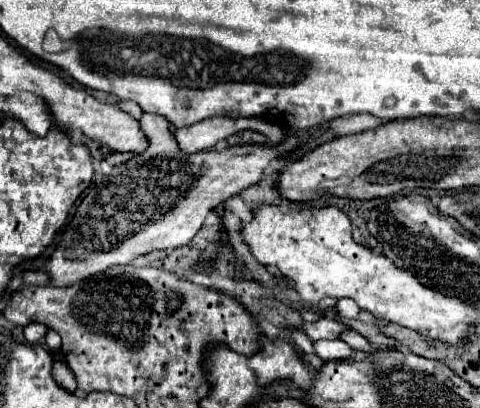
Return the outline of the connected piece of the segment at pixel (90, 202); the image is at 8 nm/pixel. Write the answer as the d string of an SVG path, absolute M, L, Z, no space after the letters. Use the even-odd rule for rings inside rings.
M143 113L141 129L149 137L149 143L151 143L149 151L143 151L141 155L135 155L131 161L115 167L115 171L111 171L111 177L103 185L99 185L99 189L91 189L83 197L81 205L71 217L71 223L61 235L59 245L55 247L53 255L47 259L45 273L49 275L49 281L53 287L75 285L77 281L83 281L85 277L91 277L93 273L103 273L105 269L113 265L129 265L135 257L143 253L151 253L155 249L187 245L195 237L195 233L201 229L203 219L211 209L225 203L229 197L257 185L263 177L263 171L269 167L271 161L299 147L299 137L283 131L285 137L279 145L269 145L269 143L267 145L237 145L237 147L227 147L223 151L209 149L209 151L185 155L179 149L175 137L169 133L169 121L165 121L165 117L155 115L155 113Z

